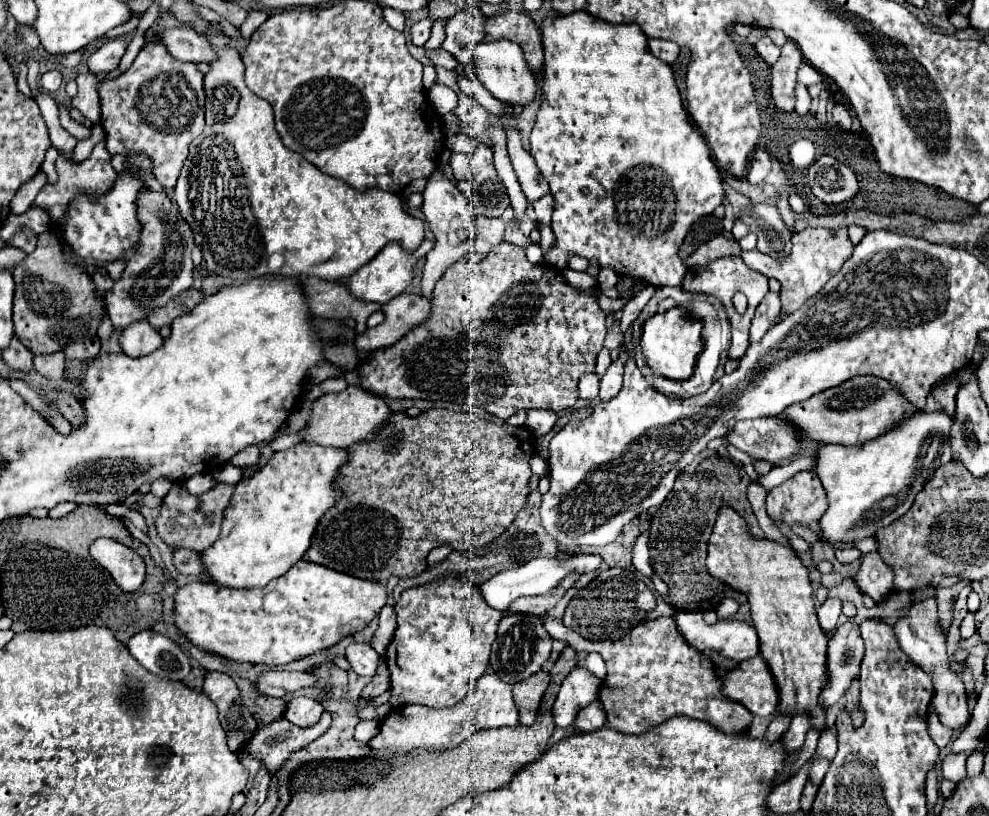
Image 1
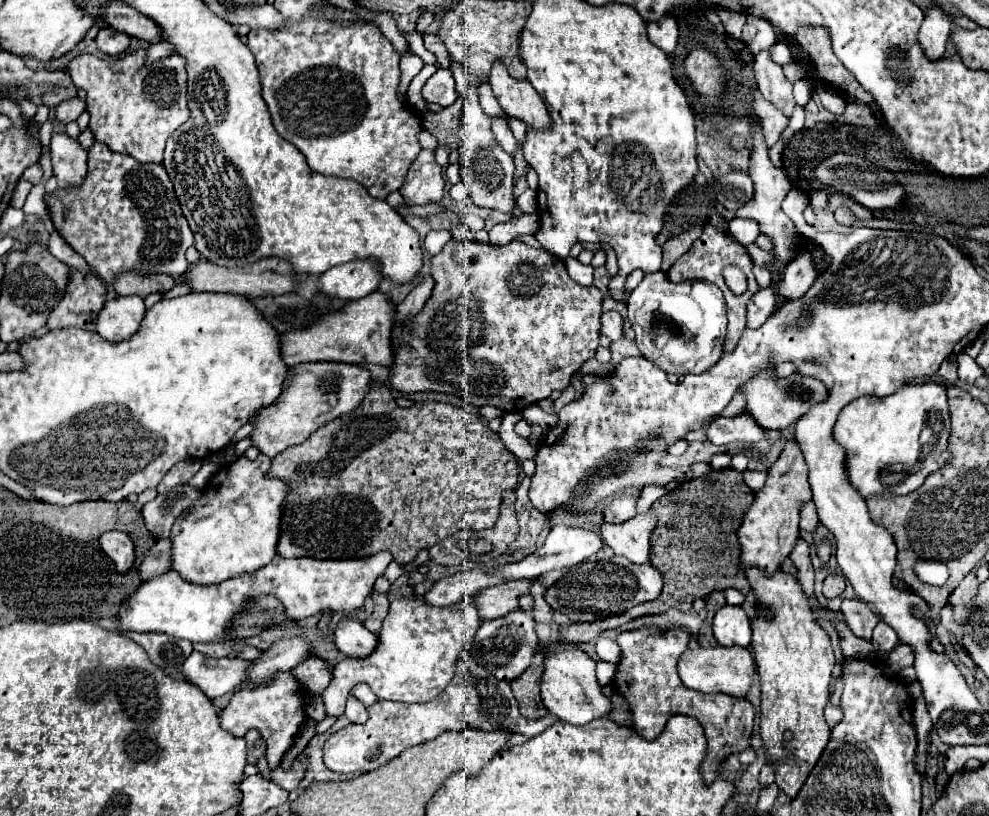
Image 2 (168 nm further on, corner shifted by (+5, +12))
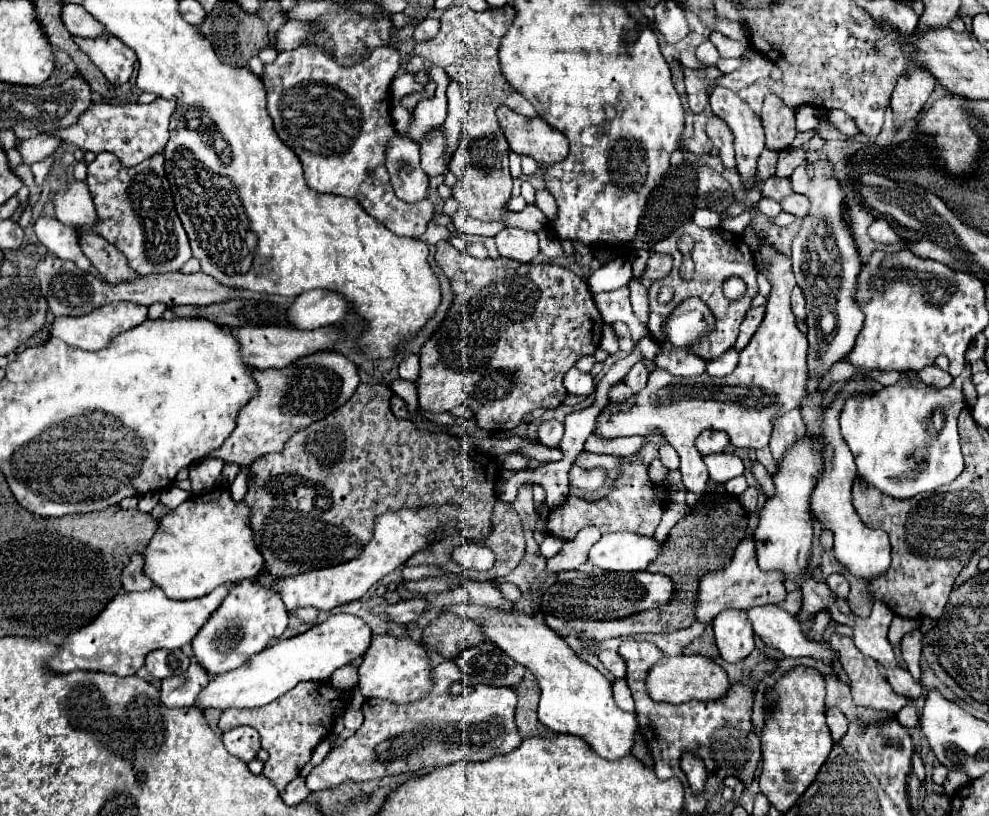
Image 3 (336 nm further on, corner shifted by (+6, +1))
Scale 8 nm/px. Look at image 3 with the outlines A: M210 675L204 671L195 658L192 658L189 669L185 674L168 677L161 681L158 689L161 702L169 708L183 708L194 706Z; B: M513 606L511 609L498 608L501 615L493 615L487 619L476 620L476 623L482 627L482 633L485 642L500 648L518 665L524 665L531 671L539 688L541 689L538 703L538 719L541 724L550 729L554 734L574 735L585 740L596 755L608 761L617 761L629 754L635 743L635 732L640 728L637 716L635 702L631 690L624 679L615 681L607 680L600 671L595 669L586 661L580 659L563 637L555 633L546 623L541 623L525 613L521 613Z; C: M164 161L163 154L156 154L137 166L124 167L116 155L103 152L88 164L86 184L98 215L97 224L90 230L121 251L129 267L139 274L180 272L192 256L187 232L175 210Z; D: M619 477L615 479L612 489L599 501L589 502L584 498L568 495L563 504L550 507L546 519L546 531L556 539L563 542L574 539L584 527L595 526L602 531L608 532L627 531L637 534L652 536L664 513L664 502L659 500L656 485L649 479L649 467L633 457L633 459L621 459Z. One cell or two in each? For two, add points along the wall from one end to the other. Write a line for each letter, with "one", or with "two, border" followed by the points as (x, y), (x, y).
A: one
B: two, border (612, 682), (611, 687), (614, 701), (622, 709), (635, 712)
C: one
D: one

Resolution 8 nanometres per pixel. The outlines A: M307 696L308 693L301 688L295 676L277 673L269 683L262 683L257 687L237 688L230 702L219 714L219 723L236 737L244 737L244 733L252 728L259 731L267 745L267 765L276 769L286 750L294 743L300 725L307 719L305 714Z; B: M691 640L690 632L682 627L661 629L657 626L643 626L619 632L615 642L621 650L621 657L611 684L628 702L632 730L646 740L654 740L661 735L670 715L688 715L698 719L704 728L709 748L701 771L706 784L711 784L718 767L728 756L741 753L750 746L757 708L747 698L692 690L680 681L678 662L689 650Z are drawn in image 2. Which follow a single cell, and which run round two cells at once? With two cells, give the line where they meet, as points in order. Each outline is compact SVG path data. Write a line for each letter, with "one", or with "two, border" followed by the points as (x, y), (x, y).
A: one
B: one

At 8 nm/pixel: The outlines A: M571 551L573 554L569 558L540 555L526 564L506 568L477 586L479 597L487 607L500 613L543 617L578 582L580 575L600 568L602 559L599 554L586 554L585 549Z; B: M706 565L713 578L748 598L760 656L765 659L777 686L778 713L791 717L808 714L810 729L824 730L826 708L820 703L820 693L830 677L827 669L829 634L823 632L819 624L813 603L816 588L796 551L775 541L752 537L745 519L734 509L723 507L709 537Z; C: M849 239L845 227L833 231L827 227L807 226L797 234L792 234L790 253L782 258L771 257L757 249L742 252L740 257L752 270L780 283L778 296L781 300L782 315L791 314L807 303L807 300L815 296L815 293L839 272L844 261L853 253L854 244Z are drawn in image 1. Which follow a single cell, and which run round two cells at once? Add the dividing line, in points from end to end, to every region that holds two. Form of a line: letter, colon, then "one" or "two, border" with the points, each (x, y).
A: two, border (579, 575), (573, 573), (566, 575), (545, 594), (520, 596), (504, 612)
B: one
C: one

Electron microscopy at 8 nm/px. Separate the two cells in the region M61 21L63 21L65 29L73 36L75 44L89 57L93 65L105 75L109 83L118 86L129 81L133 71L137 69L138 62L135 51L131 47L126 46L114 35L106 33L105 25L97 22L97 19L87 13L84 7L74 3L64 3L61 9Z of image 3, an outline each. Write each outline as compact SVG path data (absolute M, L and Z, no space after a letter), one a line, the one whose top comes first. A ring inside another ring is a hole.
M64 3L61 9L61 21L73 37L94 39L106 33L105 25L97 22L97 19L87 13L84 7L74 3Z
M104 33L94 39L78 36L73 38L79 49L113 86L127 83L137 69L135 51L114 35Z

